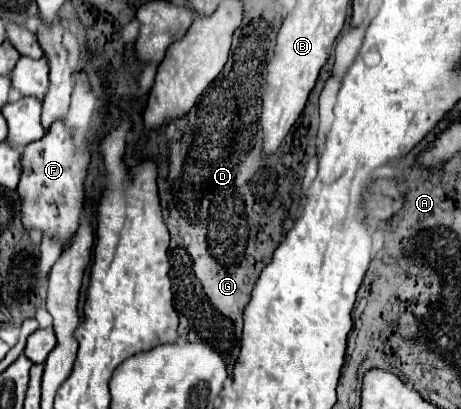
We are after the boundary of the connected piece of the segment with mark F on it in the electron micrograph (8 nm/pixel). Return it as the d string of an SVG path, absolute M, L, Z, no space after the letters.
M56 121L48 135L22 151L22 175L18 183L20 213L26 231L40 231L46 239L58 239L62 249L68 249L72 235L80 223L82 199L84 199L84 177L88 169L88 149L74 145L72 133L64 127L64 121Z

